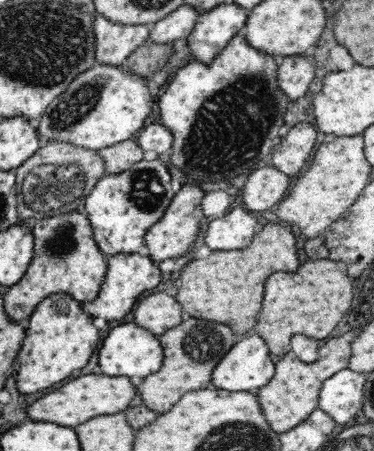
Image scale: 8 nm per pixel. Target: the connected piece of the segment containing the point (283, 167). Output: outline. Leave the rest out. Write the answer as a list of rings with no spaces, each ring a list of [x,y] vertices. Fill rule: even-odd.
[[[298,123],[283,136],[282,143],[272,155],[270,165],[278,168],[282,174],[296,175],[312,155],[316,147],[316,131],[311,123]]]

